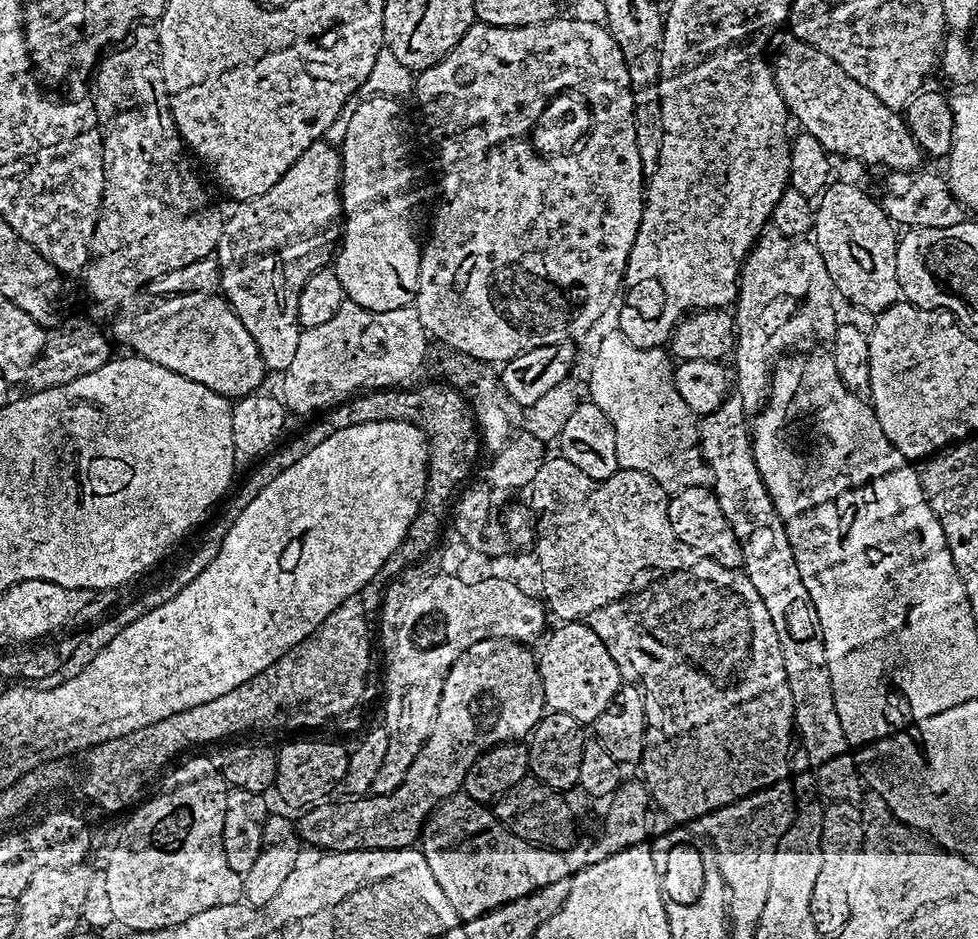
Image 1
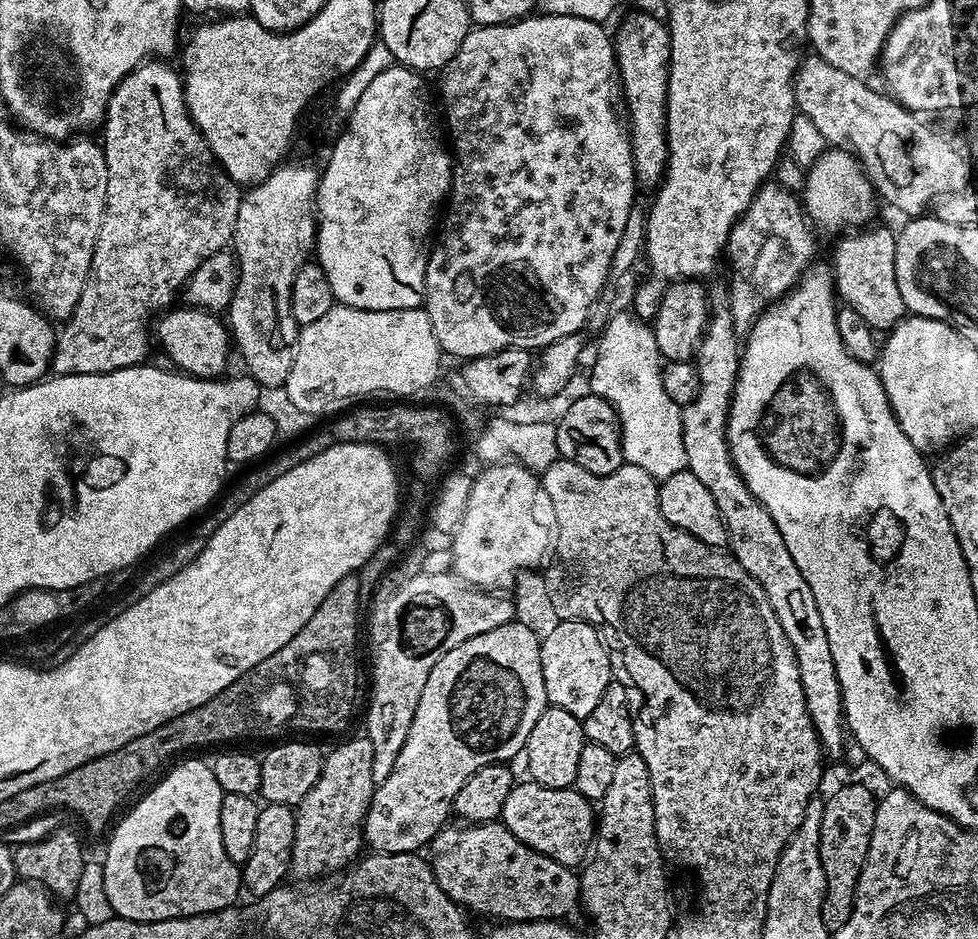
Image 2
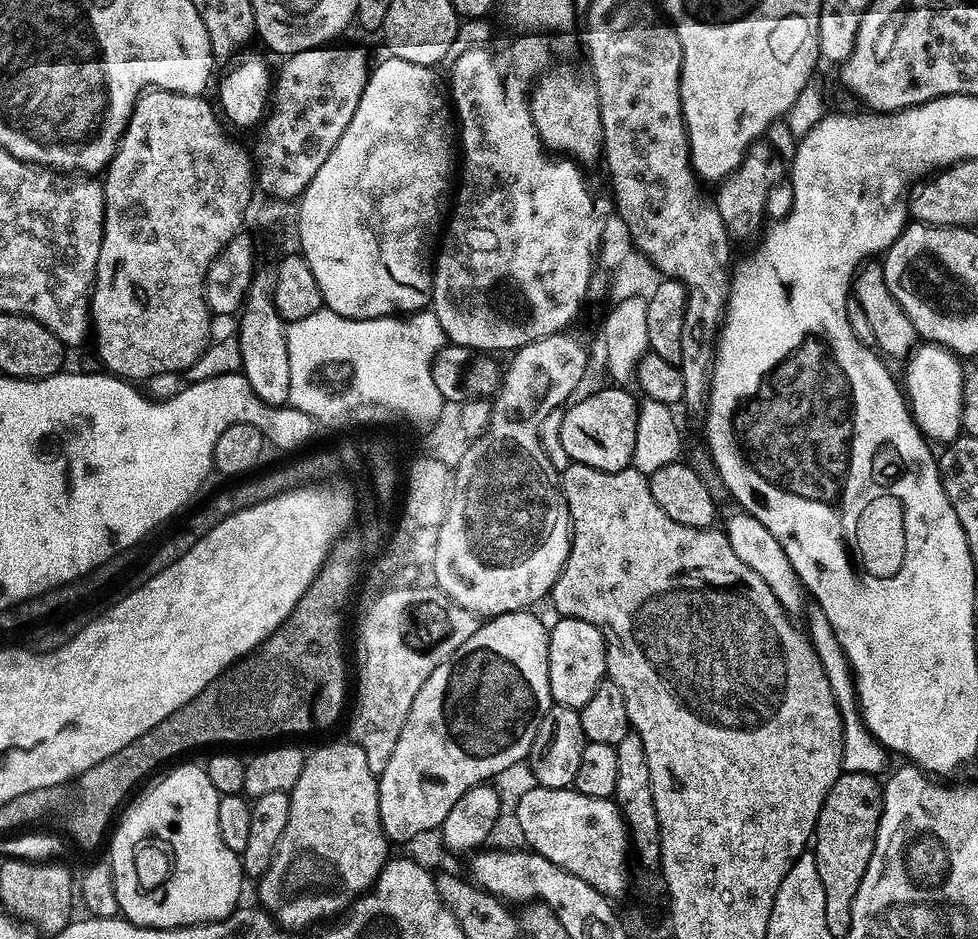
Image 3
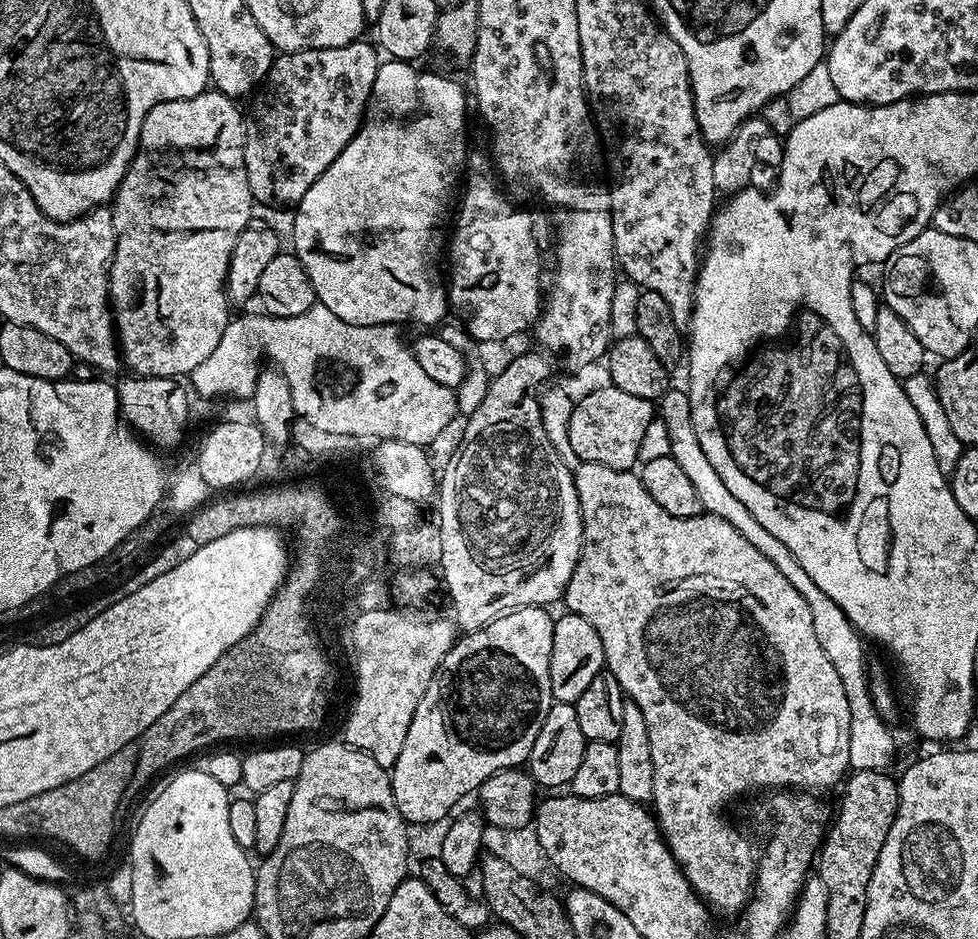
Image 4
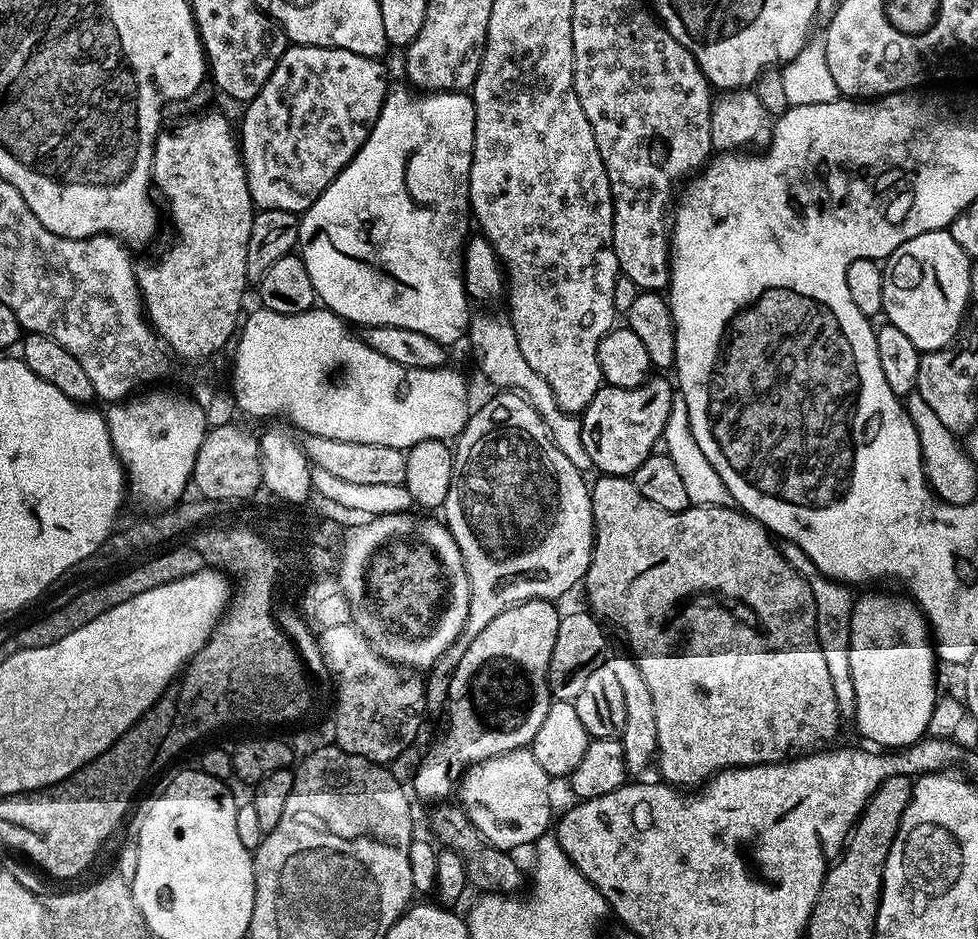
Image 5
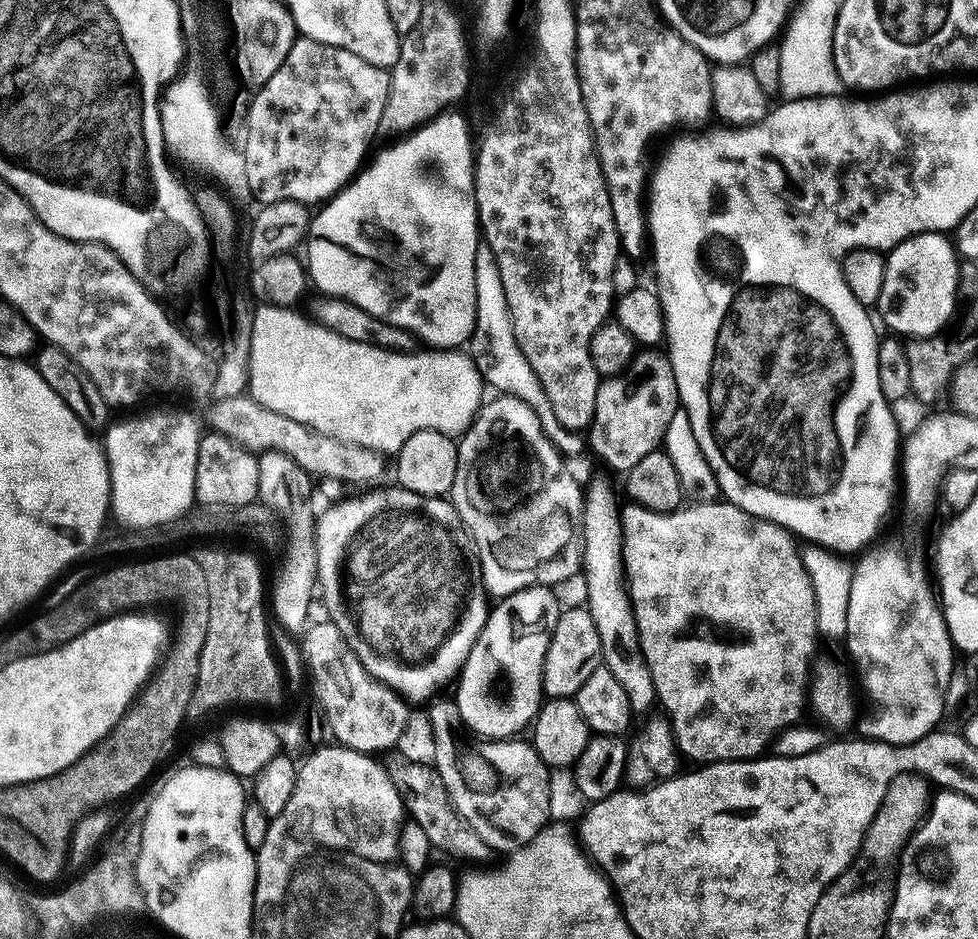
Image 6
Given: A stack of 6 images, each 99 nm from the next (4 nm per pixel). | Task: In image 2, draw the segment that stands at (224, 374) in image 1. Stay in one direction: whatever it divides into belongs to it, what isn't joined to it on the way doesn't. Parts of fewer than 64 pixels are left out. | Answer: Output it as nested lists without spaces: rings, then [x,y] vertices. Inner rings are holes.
[[[176,306],[165,311],[155,321],[155,343],[156,340],[160,343],[161,350],[176,363],[173,365],[179,371],[189,376],[201,378],[219,377],[223,373],[220,371],[228,364],[228,348],[230,352],[230,332],[225,321],[217,313],[205,312],[203,308],[195,306],[180,307]]]

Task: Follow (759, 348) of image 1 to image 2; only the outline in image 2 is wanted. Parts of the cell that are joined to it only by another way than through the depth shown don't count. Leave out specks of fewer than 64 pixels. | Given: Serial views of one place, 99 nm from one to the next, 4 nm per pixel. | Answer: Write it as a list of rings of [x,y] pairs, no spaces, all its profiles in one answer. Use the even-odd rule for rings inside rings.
[[[765,181],[751,206],[731,228],[725,244],[731,270],[728,278],[731,317],[737,335],[745,335],[761,313],[795,287],[813,265],[816,242],[811,231],[801,201],[776,181]]]

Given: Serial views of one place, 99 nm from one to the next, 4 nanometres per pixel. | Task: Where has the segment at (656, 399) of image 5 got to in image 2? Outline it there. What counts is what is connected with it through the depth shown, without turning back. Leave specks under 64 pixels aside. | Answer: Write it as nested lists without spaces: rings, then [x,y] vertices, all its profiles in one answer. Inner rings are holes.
[[[585,394],[568,406],[563,409],[564,417],[560,416],[556,424],[559,455],[582,466],[582,470],[590,470],[590,474],[605,476],[618,470],[625,458],[620,445],[620,419],[612,403],[600,396]]]

